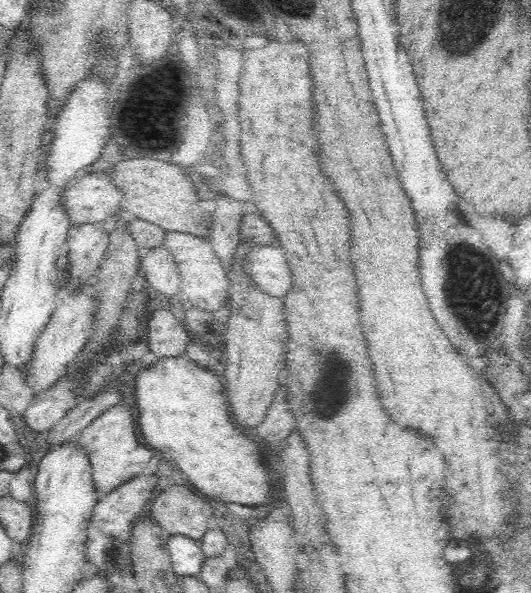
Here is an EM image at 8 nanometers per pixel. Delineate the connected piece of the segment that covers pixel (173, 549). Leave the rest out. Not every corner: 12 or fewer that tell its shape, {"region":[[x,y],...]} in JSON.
{"region":[[169,535],[166,548],[176,576],[197,577],[204,558],[196,540]]}

